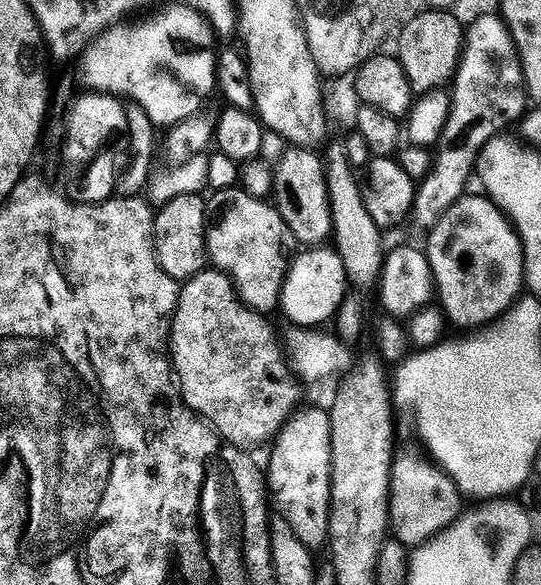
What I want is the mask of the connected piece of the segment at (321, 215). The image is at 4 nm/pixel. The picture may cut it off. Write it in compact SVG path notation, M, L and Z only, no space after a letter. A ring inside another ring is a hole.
M297 145L289 146L272 173L274 205L282 219L286 221L289 234L293 238L300 237L304 241L310 241L309 243L321 242L325 240L322 238L326 236L329 238L332 233L332 213L328 201L325 164L323 158L320 155L318 157L315 153L316 151L311 148Z

